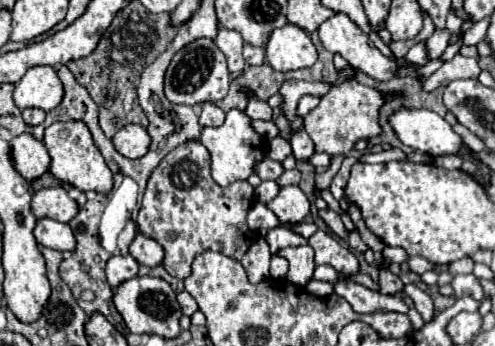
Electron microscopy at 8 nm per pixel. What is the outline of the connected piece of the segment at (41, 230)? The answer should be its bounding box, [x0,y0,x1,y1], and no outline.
[34,218,76,250]

